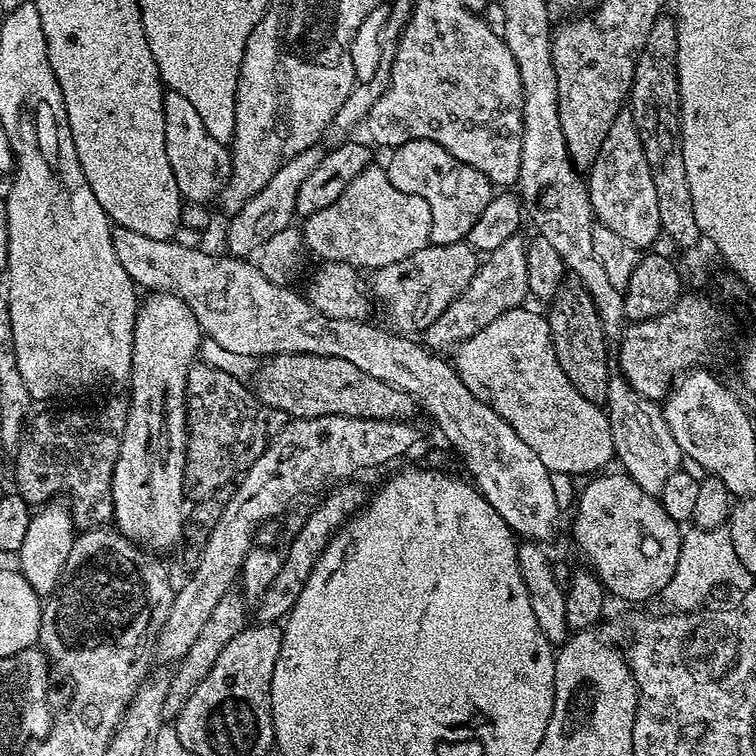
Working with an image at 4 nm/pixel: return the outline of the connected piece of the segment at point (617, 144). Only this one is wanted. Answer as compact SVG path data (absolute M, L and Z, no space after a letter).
M631 111L617 112L614 122L610 122L610 130L606 130L596 161L587 169L586 183L593 217L627 247L648 250L655 245L652 243L656 239L661 239L656 178L646 162L640 131L632 120Z

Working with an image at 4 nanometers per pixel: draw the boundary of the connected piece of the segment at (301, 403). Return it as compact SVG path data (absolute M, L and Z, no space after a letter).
M291 352L285 356L273 356L265 359L264 364L256 372L254 391L263 404L277 408L288 418L305 416L349 416L350 418L366 418L367 420L403 420L411 421L412 415L418 412L417 401L407 396L394 386L386 386L386 382L378 382L378 378L370 378L370 374L362 374L358 366L346 362L346 358L326 358Z

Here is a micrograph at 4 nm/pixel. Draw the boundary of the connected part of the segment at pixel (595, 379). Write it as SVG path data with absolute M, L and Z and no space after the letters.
M565 283L559 289L550 303L547 305L546 319L550 326L550 334L554 342L554 350L566 378L578 390L578 394L587 395L591 386L596 385L599 381L607 379L607 371L604 372L604 360L608 350L604 331L601 330L601 324L597 318L596 306L592 298L579 283Z

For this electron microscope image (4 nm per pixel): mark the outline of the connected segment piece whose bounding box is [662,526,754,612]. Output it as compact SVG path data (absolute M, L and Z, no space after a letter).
M727 527L693 531L685 531L681 535L678 566L674 570L674 578L662 593L663 599L668 599L669 609L680 612L697 609L705 603L703 600L711 594L715 584L733 584L739 590L753 587L754 577L746 570L746 566L742 566Z

